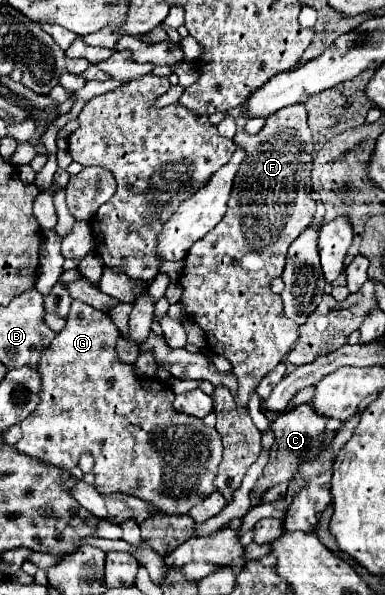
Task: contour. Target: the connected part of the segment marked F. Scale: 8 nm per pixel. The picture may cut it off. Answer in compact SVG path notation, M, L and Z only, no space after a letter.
M293 105L293 107L281 109L281 111L273 113L271 117L267 117L267 123L265 123L265 127L261 129L261 133L257 133L257 135L237 133L237 135L233 137L233 141L235 141L237 145L241 145L241 147L247 151L247 157L243 159L241 171L237 173L237 179L235 179L235 183L233 183L233 191L231 191L231 197L229 197L229 203L227 203L227 213L225 213L225 217L215 225L213 231L209 231L203 239L199 239L197 243L193 243L193 247L191 247L189 253L187 253L185 269L183 269L183 273L181 273L179 285L183 287L181 303L183 303L183 307L185 307L187 315L189 315L189 319L195 321L195 323L205 331L209 349L211 349L213 353L225 357L225 359L229 359L231 365L233 365L231 371L233 371L233 375L237 377L237 383L239 383L237 395L235 395L235 403L237 403L239 407L247 407L247 403L249 403L249 399L251 399L251 393L257 389L259 381L261 381L279 361L283 361L283 357L293 349L293 343L295 343L295 339L297 339L297 325L295 325L291 319L285 317L285 313L283 313L283 301L281 301L279 295L275 295L275 293L271 291L271 281L273 281L275 277L281 277L283 267L285 267L285 257L287 257L289 245L301 235L301 231L313 221L313 215L315 215L315 201L313 201L311 195L309 195L309 193L311 193L311 159L313 159L311 153L313 153L313 135L311 135L311 129L307 127L307 109L305 109L305 105Z

